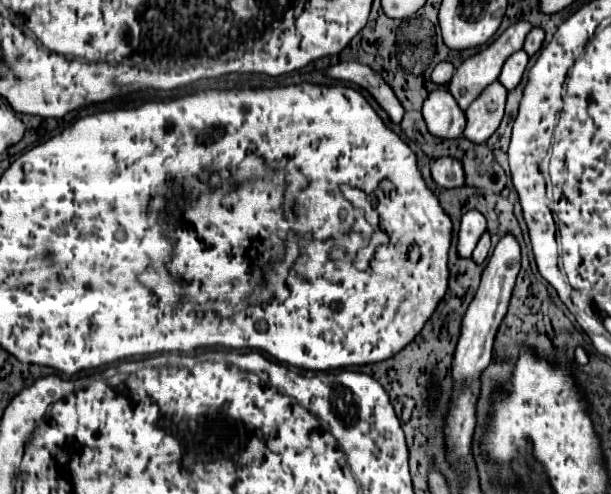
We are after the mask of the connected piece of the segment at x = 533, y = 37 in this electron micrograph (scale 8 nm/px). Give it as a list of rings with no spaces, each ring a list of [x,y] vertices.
[[[532,28],[530,34],[526,36],[524,52],[526,52],[528,56],[534,56],[534,54],[542,48],[542,42],[544,42],[544,30],[542,30],[542,28]]]

